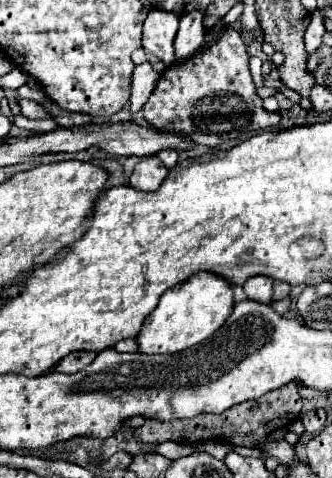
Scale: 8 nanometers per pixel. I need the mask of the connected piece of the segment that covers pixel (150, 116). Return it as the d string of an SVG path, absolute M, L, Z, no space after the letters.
M232 26L214 44L166 68L142 112L150 126L188 134L196 144L206 146L244 140L258 130L280 124L280 114L264 110L262 98L256 94L250 74L250 54Z

